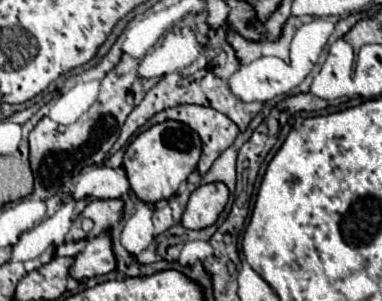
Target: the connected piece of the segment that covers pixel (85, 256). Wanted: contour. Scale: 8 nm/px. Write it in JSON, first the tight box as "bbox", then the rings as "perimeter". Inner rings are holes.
{"bbox":[70,234,116,280],"perimeter":[[[100,234],[96,238],[90,238],[84,246],[84,250],[74,258],[74,264],[70,266],[70,276],[76,280],[108,274],[116,268],[116,258],[112,252],[112,238],[110,234]]]}

